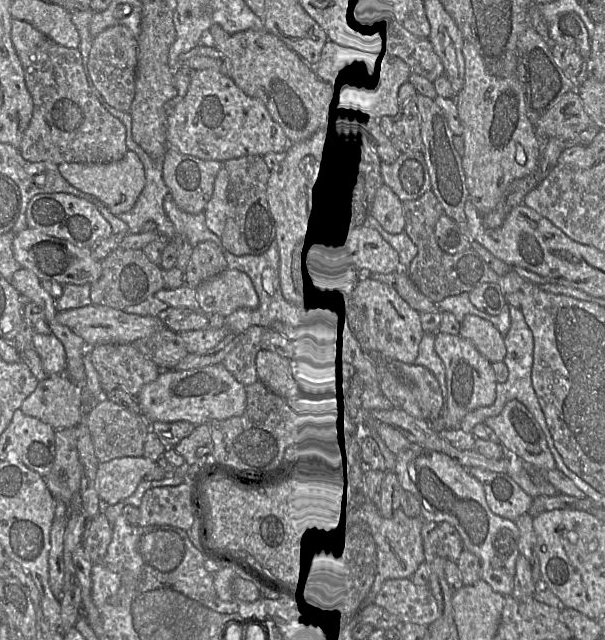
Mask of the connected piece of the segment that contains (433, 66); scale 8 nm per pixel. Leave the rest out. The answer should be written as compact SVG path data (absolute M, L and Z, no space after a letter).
M390 21L382 29L382 45L386 55L400 58L409 66L411 73L423 76L430 82L444 74L443 63L435 53L429 39L415 36L395 22Z

